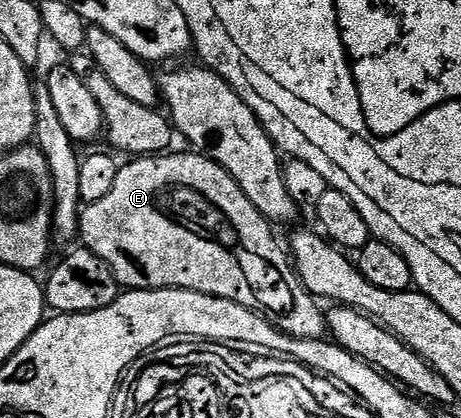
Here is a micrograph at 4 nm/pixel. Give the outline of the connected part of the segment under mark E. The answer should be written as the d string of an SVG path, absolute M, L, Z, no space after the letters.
M164 152L158 156L139 156L126 166L120 165L117 172L117 180L113 180L113 189L109 191L109 196L101 200L84 205L79 215L79 238L82 245L88 250L92 250L109 268L115 273L115 278L120 287L133 290L192 290L208 294L214 298L224 298L230 302L236 302L245 307L246 310L253 310L261 318L266 318L272 326L278 326L284 334L291 338L310 338L319 340L328 333L327 316L324 307L317 301L314 294L310 294L299 281L299 275L292 263L289 261L289 254L286 249L279 247L279 242L275 239L272 223L264 218L257 208L241 192L241 188L233 180L233 176L227 169L214 162L202 152L190 152L191 154L175 154L176 152Z

